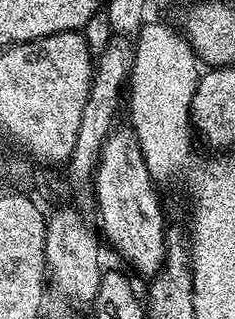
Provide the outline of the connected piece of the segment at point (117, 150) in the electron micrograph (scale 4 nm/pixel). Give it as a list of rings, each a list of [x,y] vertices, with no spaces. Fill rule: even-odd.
[[[119,125],[107,136],[105,145],[99,154],[99,167],[95,171],[93,192],[95,203],[99,206],[99,223],[103,226],[103,235],[111,242],[116,253],[139,275],[153,277],[163,268],[167,252],[167,232],[163,227],[163,207],[159,204],[157,184],[149,169],[145,169],[145,157],[141,157],[141,145],[130,126]]]

